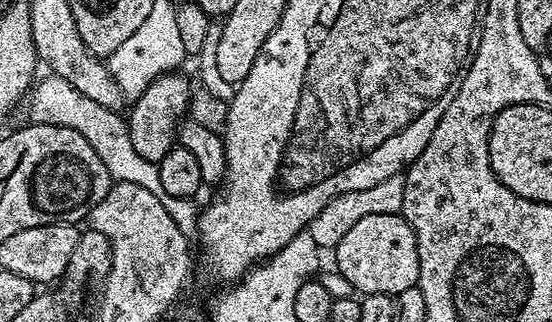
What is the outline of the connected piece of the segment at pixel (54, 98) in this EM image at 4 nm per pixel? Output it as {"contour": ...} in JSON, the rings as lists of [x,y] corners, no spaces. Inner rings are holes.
{"contour":[[[50,74],[48,78],[39,79],[28,98],[30,100],[30,117],[33,123],[60,125],[65,128],[72,128],[77,133],[88,138],[89,145],[99,155],[100,160],[107,167],[113,181],[132,183],[143,186],[144,190],[149,190],[157,199],[164,210],[172,217],[172,222],[176,223],[185,232],[192,232],[197,229],[198,206],[193,199],[186,197],[175,198],[165,193],[164,186],[161,185],[160,174],[156,164],[147,162],[140,154],[133,149],[131,135],[128,134],[126,120],[117,111],[100,106],[99,103],[92,102],[90,98],[84,97],[70,83],[64,81],[59,76]]]}

